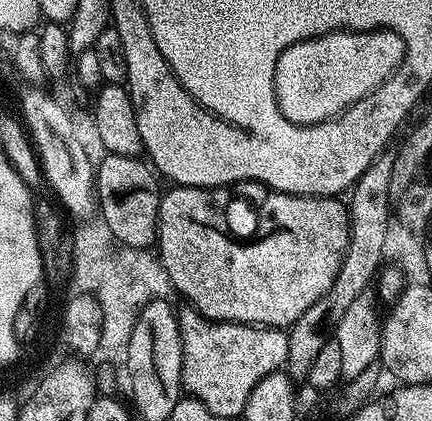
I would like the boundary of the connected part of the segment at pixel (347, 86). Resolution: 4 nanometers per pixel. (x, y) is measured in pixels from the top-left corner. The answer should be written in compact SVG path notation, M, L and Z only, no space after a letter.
M339 30L316 39L301 40L284 50L273 71L275 109L293 124L330 120L379 87L402 64L400 56L382 56L382 36L394 31Z

